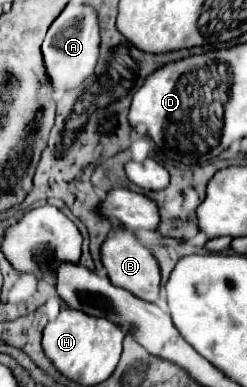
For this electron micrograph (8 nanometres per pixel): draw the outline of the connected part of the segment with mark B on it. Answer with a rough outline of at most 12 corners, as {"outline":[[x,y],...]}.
{"outline":[[124,227],[100,245],[116,287],[144,301],[160,293],[152,253]]}

